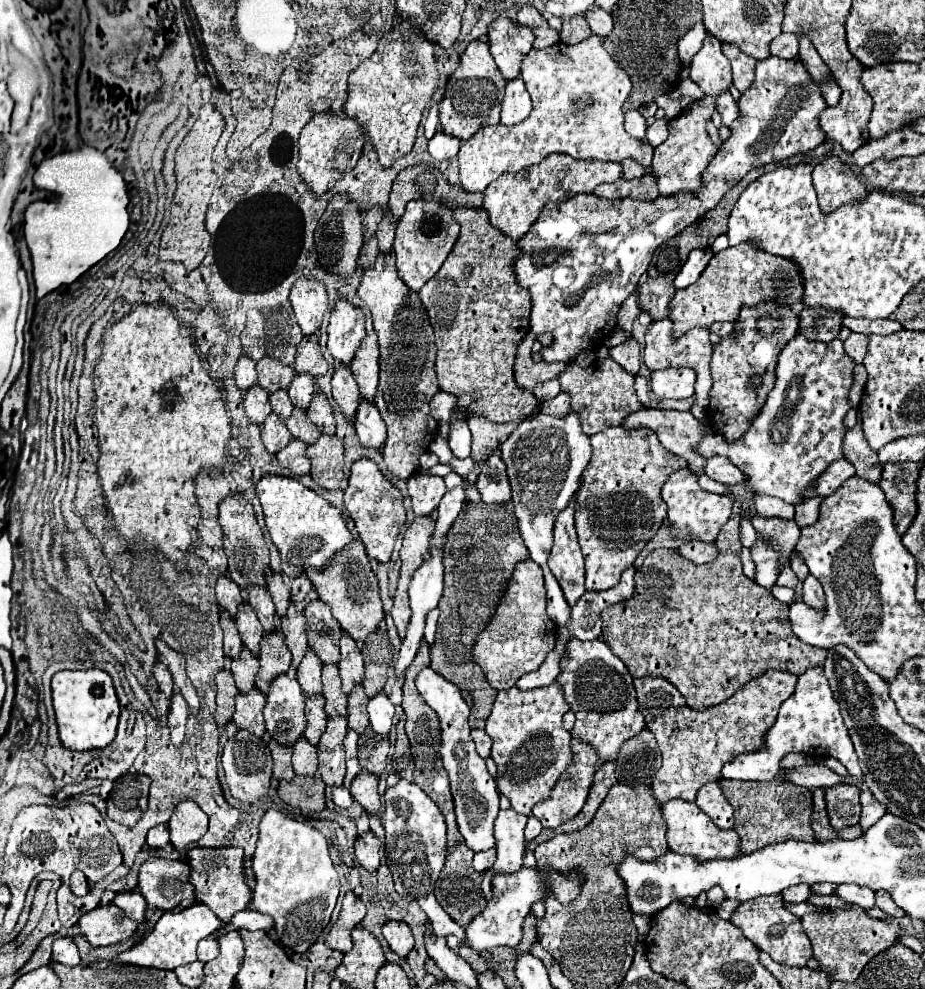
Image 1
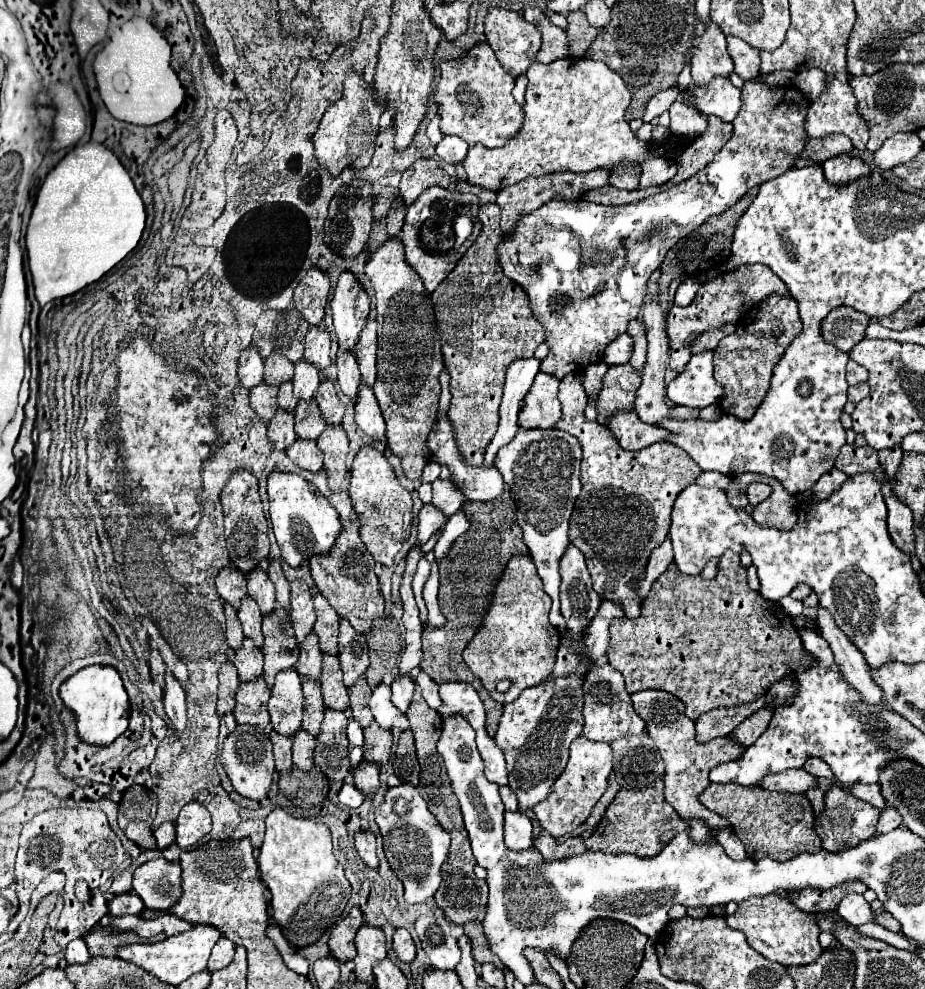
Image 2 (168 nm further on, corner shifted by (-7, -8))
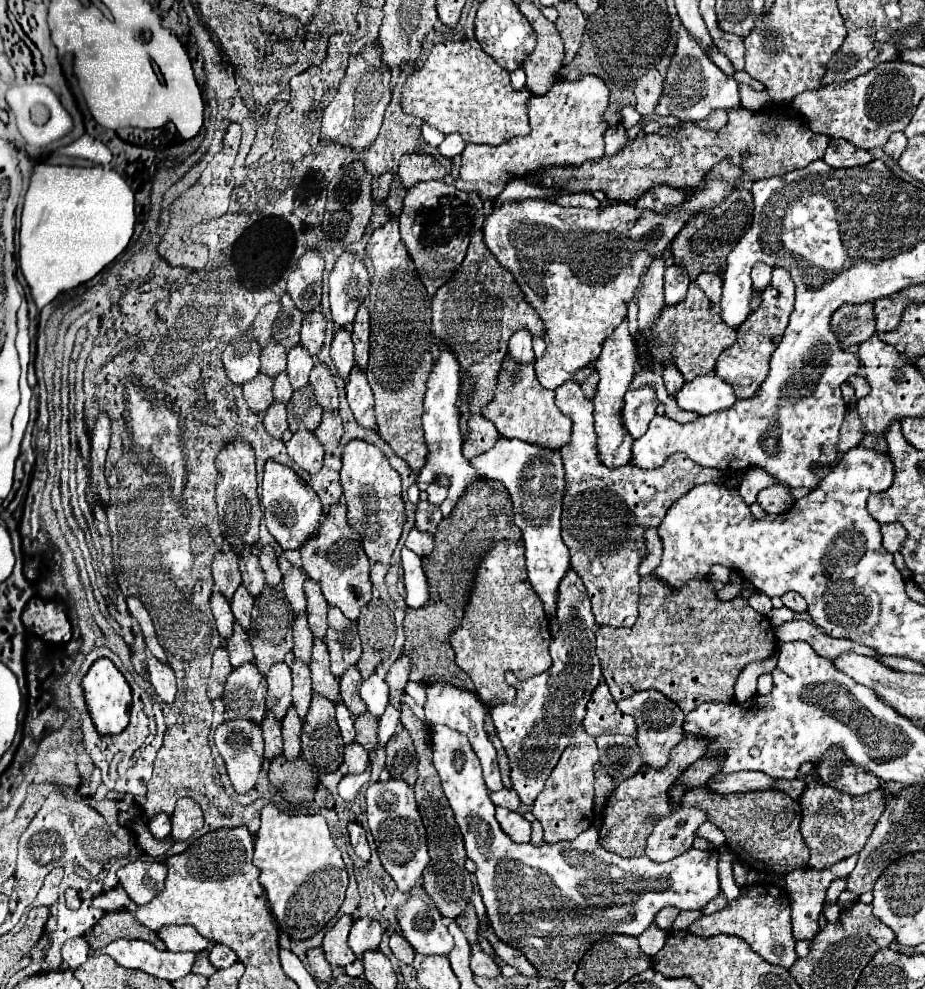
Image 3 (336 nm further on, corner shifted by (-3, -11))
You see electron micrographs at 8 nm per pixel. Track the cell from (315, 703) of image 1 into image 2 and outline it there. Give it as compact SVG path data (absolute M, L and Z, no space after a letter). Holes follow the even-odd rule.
M302 679L302 691L304 691L304 719L302 727L310 735L320 733L320 723L324 719L324 699L320 691L320 683L316 679Z

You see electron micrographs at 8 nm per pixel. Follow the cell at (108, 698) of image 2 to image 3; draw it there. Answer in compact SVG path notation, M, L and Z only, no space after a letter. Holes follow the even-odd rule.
M96 660L90 670L86 672L86 676L82 678L82 690L84 690L84 700L88 706L88 714L92 724L96 726L96 732L100 736L114 736L120 734L126 726L128 726L128 718L130 718L130 686L126 682L126 678L120 674L120 670L108 660Z

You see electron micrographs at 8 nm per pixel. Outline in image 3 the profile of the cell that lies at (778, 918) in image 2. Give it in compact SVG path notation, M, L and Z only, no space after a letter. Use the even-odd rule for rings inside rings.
M756 882L752 886L742 886L740 896L730 902L724 910L718 910L710 916L700 916L688 932L698 936L714 936L714 934L732 934L744 938L750 948L760 954L770 964L778 964L782 968L790 968L796 956L796 938L792 934L792 918L790 918L790 900L784 888L770 882Z

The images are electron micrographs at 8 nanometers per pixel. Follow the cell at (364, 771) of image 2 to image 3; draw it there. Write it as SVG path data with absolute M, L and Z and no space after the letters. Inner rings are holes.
M360 744L346 746L344 764L346 764L350 774L362 774L362 772L366 772L366 768L370 764L370 754Z

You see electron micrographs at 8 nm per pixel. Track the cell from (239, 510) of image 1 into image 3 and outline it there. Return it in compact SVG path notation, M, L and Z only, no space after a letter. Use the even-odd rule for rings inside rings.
M244 440L230 442L216 458L218 480L216 480L216 504L220 516L220 532L228 546L238 552L246 546L258 544L258 526L262 518L260 500L256 494L256 468L254 468L254 450Z

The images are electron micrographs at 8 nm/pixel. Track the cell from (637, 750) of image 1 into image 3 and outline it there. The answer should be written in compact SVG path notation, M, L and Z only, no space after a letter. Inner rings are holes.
M604 734L596 738L600 750L600 764L612 780L628 780L638 772L648 770L646 762L640 758L638 742L622 734Z

